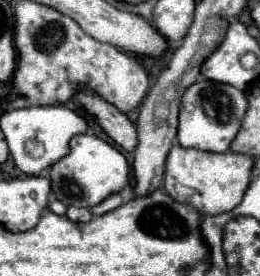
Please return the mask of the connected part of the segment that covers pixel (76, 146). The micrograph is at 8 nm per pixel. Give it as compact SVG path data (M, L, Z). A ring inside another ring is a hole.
M75 135L69 143L69 153L59 159L55 165L51 165L49 171L51 179L51 191L53 195L63 201L65 205L75 207L93 207L101 203L105 197L119 193L129 179L129 165L123 153L119 153L115 147L111 147L107 141L95 137L95 135Z

